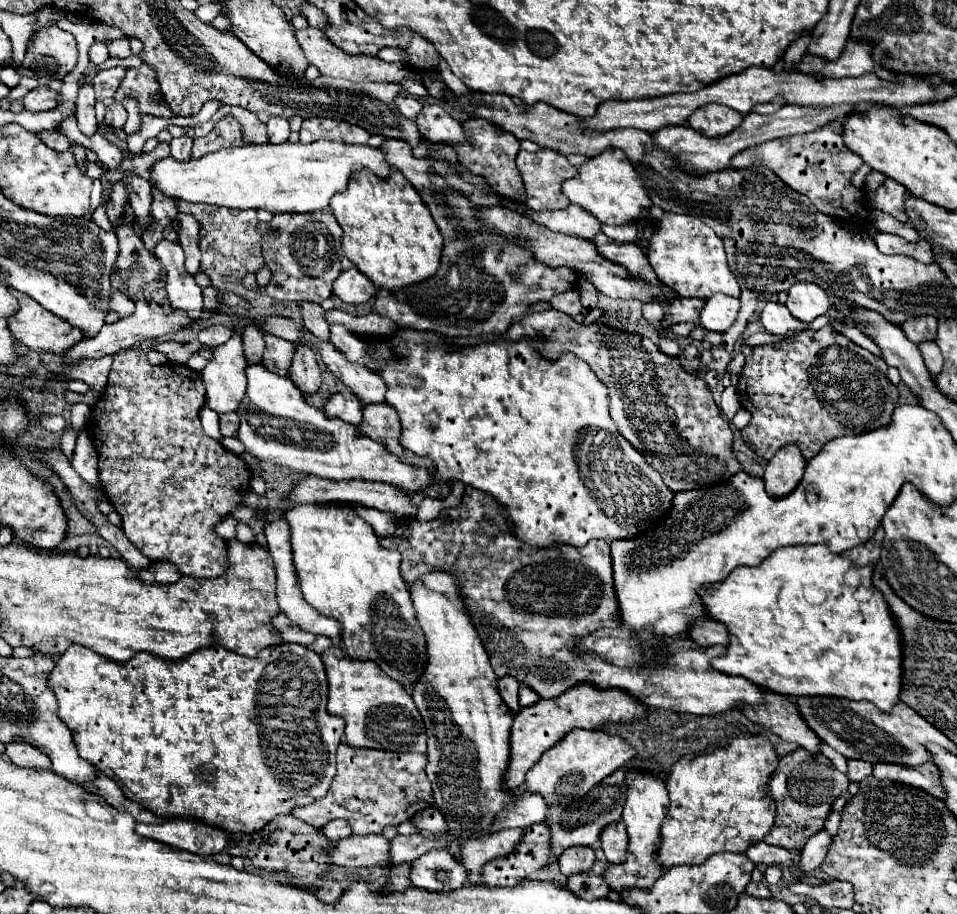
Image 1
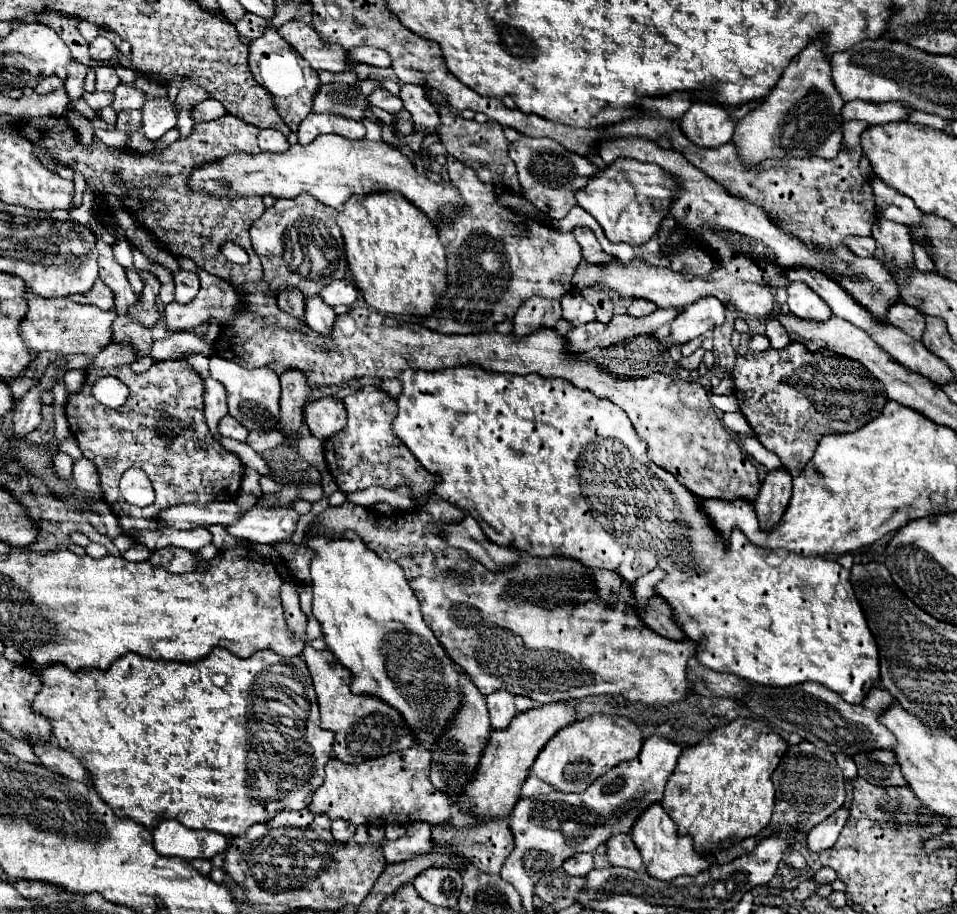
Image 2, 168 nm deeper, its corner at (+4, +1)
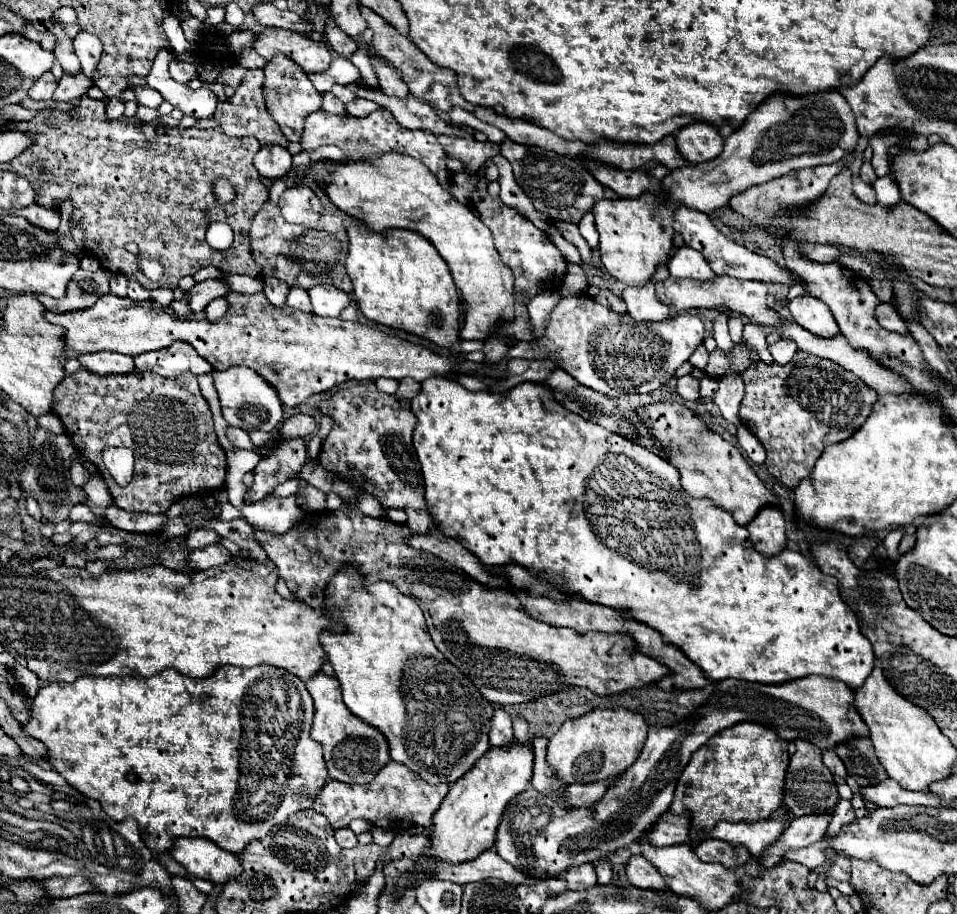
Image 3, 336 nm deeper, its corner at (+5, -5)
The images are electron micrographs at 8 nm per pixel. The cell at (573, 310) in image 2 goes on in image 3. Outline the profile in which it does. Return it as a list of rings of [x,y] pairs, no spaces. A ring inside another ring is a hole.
[[[583,294],[561,298],[539,346],[547,356],[559,360],[561,368],[579,384],[613,398],[637,392],[647,394],[667,384],[675,370],[689,360],[703,338],[705,326],[699,316],[679,314],[663,322],[637,322],[629,318],[629,314],[621,316],[605,310],[605,306]]]

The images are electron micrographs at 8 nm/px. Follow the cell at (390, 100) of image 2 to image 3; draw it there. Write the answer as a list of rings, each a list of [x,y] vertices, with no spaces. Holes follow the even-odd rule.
[[[357,98],[355,102],[347,104],[347,114],[351,114],[351,116],[367,116],[369,112],[375,112],[379,108],[381,106],[377,102],[371,102],[371,100],[365,100],[365,98]]]

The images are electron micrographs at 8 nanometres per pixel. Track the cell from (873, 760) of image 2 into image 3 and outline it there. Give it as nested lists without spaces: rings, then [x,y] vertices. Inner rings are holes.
[[[855,738],[853,742],[837,746],[835,752],[843,760],[847,774],[853,776],[861,788],[875,786],[877,782],[883,782],[889,778],[869,738]]]

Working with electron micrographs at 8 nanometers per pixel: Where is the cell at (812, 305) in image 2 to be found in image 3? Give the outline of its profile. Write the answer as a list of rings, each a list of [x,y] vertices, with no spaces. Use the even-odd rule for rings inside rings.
[[[809,294],[789,300],[789,310],[797,324],[801,324],[805,330],[811,330],[813,334],[817,334],[821,338],[831,338],[831,336],[839,334],[839,326],[835,322],[833,314],[829,314],[827,306],[821,300],[813,298]]]

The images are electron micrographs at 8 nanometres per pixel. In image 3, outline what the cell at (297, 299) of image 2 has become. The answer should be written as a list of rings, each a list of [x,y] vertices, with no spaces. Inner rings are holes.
[[[267,278],[265,280],[265,296],[273,306],[285,306],[287,304],[287,294],[289,294],[289,286],[277,278]]]

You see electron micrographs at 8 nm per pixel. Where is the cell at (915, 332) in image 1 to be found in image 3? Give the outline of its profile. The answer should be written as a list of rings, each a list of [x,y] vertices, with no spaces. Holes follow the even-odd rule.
[[[891,302],[887,304],[881,304],[877,306],[877,312],[875,312],[879,324],[887,330],[893,330],[893,332],[899,332],[899,334],[907,334],[907,324],[905,320],[899,316],[899,312],[895,310],[895,306]]]

